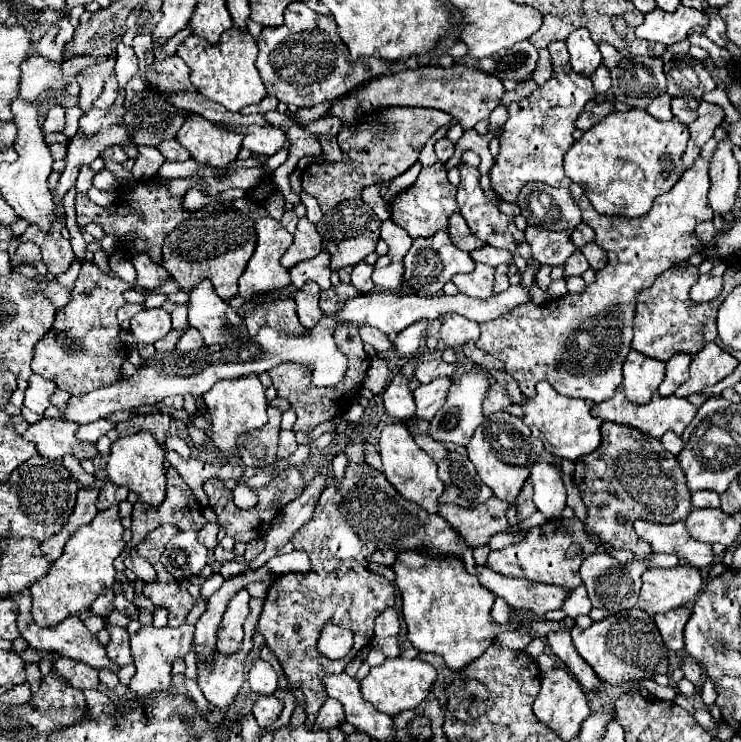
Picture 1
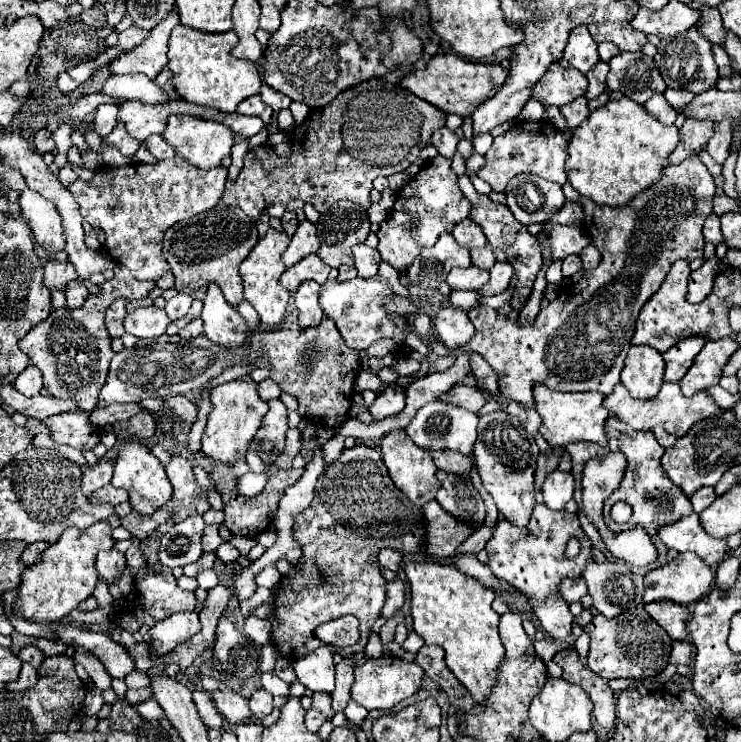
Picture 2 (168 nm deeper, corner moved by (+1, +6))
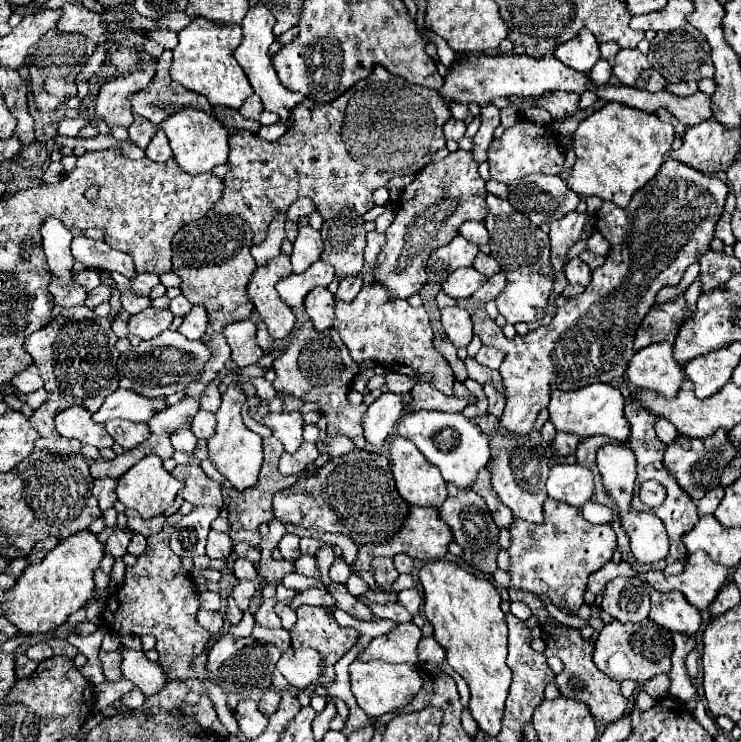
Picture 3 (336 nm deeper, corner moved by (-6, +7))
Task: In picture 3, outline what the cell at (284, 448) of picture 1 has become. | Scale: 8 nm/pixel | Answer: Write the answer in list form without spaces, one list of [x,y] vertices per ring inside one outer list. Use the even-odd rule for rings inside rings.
[[[303,443],[295,453],[283,453],[279,459],[279,471],[283,475],[295,475],[305,471],[319,457],[319,449],[313,443]]]

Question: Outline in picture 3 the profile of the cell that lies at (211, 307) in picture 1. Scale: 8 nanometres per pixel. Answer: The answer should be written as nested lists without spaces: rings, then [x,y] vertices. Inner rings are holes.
[[[251,319],[227,323],[223,327],[223,335],[227,339],[227,345],[231,347],[231,359],[239,367],[253,365],[263,355],[255,339],[255,323]]]

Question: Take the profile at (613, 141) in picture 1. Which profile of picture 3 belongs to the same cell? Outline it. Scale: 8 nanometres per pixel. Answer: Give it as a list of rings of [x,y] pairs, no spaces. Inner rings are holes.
[[[607,103],[579,123],[575,129],[575,155],[577,161],[567,179],[567,185],[577,195],[597,195],[613,201],[619,207],[627,207],[633,193],[651,181],[665,159],[669,157],[675,129],[663,123],[655,113],[631,109],[629,105]]]

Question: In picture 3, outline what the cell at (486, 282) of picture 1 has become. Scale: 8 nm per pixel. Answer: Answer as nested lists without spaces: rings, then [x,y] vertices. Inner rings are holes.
[[[461,267],[453,271],[441,287],[453,299],[467,299],[485,283],[487,283],[487,277],[483,277],[483,273],[475,271],[473,267]]]

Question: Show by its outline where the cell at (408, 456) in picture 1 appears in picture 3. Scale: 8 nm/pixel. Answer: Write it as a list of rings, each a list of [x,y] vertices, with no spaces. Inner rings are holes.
[[[393,435],[391,437],[391,471],[395,477],[397,491],[409,505],[423,505],[423,507],[441,507],[443,501],[447,499],[447,487],[445,481],[435,465],[431,465],[419,449],[413,445],[413,441],[407,441],[407,437]]]

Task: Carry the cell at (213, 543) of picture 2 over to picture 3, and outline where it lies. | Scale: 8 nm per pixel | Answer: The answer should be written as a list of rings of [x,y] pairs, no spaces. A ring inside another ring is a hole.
[[[211,531],[209,539],[207,539],[207,555],[211,559],[227,559],[233,551],[233,543],[229,539],[227,533],[219,533],[219,531]]]

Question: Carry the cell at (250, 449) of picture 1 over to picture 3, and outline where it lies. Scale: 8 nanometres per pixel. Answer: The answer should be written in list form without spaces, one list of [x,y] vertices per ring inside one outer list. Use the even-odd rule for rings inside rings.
[[[255,407],[249,409],[255,419],[269,427],[273,431],[273,435],[283,443],[287,453],[295,453],[299,449],[299,445],[303,443],[303,417],[299,411],[281,411],[281,413],[267,413],[267,415],[259,415],[259,411]]]

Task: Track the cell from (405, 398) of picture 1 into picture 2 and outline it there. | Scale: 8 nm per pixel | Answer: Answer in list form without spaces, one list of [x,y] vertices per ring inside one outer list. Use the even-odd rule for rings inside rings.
[[[388,386],[378,394],[374,404],[370,406],[370,414],[374,420],[382,420],[388,416],[396,416],[404,408],[404,390],[400,386]]]

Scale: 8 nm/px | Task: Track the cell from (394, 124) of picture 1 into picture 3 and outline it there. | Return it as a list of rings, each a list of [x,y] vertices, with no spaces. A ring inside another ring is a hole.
[[[375,67],[367,79],[347,89],[339,99],[325,105],[305,99],[291,111],[291,115],[291,129],[273,143],[261,141],[255,133],[245,129],[237,131],[229,139],[231,169],[223,177],[225,191],[213,209],[223,215],[239,215],[243,221],[247,221],[255,233],[253,243],[261,243],[267,237],[267,227],[275,219],[275,209],[287,211],[289,205],[301,197],[313,199],[323,219],[335,217],[345,207],[365,215],[375,207],[375,189],[385,187],[391,177],[421,171],[431,161],[431,155],[445,147],[443,125],[451,119],[449,105],[437,95],[435,89],[407,83],[383,67]]]

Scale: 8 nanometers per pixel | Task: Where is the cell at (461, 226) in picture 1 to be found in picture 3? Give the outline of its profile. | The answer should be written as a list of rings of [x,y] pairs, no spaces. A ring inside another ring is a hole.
[[[467,221],[467,223],[461,225],[459,233],[471,243],[477,243],[477,245],[487,245],[489,243],[489,235],[487,235],[487,229],[485,229],[483,221]]]

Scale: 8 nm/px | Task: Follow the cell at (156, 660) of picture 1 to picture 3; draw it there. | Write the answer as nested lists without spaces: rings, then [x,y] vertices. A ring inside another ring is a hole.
[[[199,611],[197,613],[197,621],[199,621],[199,625],[203,627],[203,629],[207,629],[209,633],[219,633],[221,631],[221,627],[223,627],[223,617],[221,617],[221,613],[211,613],[211,611]]]

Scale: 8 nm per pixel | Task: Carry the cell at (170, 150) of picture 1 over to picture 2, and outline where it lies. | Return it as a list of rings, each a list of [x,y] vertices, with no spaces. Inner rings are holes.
[[[160,134],[148,136],[146,138],[146,148],[158,160],[168,160],[168,158],[172,158],[176,154],[176,150],[172,150],[172,146],[168,146],[168,142]]]

